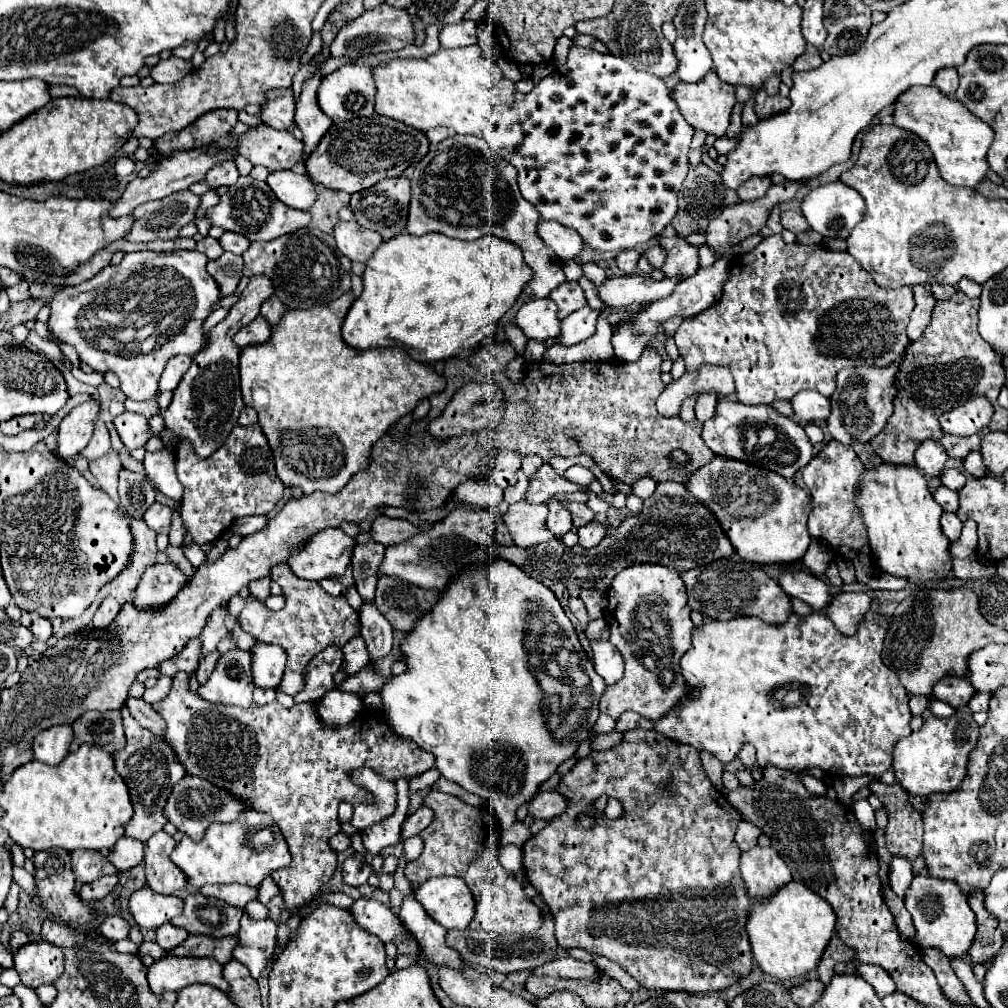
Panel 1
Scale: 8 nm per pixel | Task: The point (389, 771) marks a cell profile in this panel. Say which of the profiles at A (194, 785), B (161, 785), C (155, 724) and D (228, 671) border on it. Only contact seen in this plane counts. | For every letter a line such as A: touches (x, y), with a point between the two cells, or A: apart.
A: touches (220, 788)
B: touches (176, 755)
C: touches (161, 717)
D: touches (222, 703)

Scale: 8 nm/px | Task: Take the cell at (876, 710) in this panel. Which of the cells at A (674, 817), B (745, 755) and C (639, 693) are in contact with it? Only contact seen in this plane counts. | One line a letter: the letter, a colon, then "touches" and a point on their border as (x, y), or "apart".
A: touches (676, 740)
B: touches (754, 747)
C: touches (683, 677)

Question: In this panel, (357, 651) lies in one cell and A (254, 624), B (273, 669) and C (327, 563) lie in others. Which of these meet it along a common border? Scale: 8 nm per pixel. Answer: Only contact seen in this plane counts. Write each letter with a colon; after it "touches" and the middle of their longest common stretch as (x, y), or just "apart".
A: touches (350, 638)
B: apart
C: apart

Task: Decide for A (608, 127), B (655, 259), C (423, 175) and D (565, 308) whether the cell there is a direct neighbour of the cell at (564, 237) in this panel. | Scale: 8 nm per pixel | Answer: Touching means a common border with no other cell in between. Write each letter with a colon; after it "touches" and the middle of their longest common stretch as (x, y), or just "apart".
A: touches (569, 227)
B: apart
C: touches (547, 244)
D: apart

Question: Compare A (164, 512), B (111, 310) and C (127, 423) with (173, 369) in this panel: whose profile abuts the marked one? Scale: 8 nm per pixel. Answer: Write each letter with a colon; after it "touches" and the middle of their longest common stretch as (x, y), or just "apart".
A: apart
B: touches (166, 365)
C: apart

